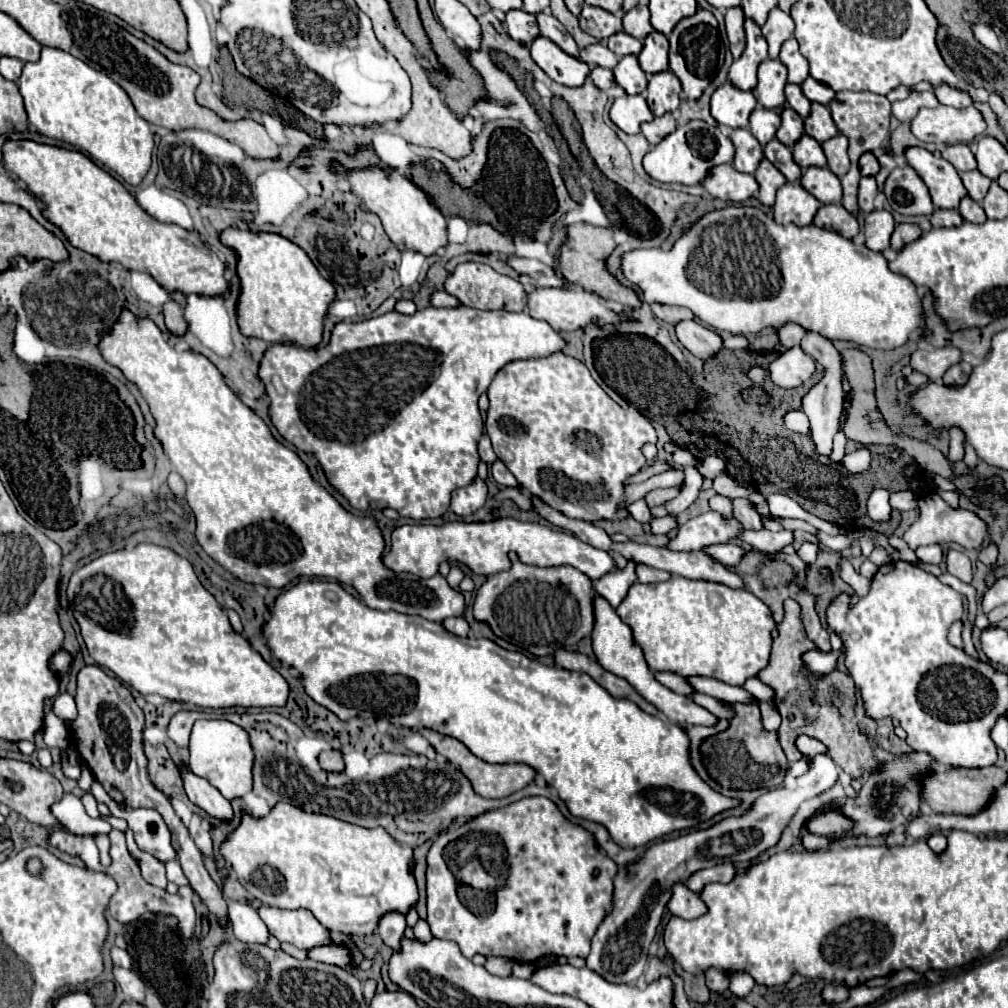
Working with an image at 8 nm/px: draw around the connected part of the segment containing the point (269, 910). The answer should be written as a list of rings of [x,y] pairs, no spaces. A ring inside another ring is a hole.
[[[261,906],[257,908],[257,912],[267,924],[269,934],[281,942],[289,942],[305,950],[331,942],[327,928],[321,926],[309,910],[283,910],[273,906]]]

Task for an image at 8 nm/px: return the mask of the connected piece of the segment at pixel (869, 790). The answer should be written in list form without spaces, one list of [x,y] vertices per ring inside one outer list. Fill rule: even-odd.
[[[913,752],[913,756],[901,756],[899,760],[889,760],[883,764],[879,772],[865,774],[865,782],[857,798],[847,798],[841,810],[855,820],[853,834],[865,836],[883,836],[893,828],[905,824],[911,816],[919,814],[919,780],[915,778],[915,764],[929,764],[933,768],[933,760],[923,752]]]

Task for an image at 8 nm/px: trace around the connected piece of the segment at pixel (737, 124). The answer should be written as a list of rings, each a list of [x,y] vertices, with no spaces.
[[[725,82],[711,96],[711,116],[717,124],[727,124],[731,128],[747,128],[749,114],[753,112],[757,100],[753,92],[741,92],[741,88]]]

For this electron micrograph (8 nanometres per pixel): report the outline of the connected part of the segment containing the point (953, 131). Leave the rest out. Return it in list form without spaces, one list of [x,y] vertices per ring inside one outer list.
[[[975,106],[921,108],[911,120],[911,132],[921,142],[959,144],[971,142],[985,130],[985,120]]]

